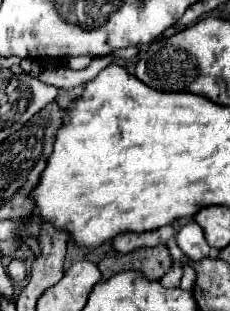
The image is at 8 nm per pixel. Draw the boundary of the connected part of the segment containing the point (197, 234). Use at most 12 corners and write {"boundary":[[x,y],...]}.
{"boundary":[[185,222],[177,232],[183,254],[195,262],[211,254],[201,226]]}

